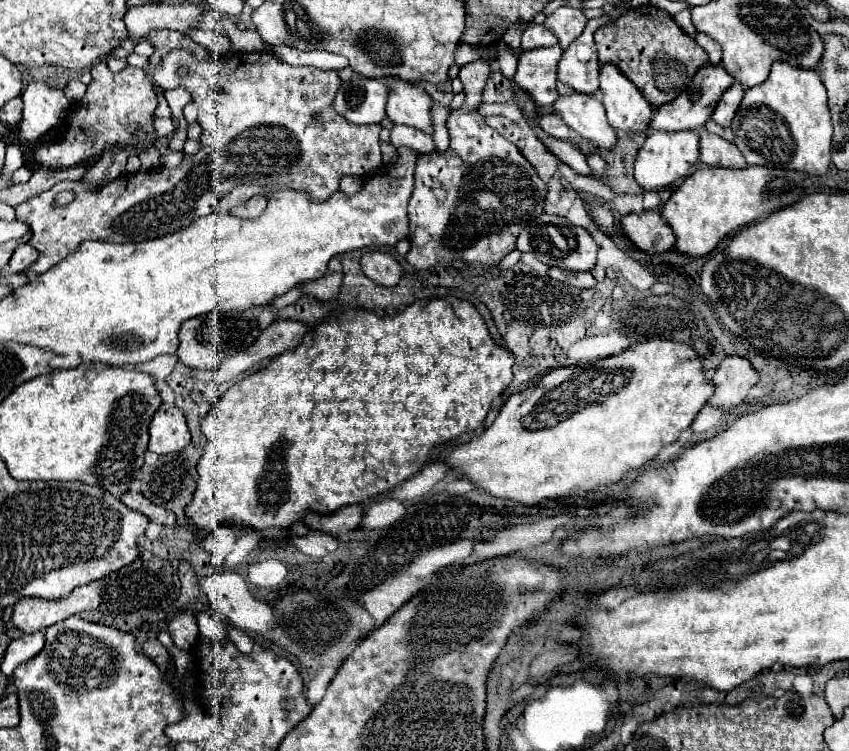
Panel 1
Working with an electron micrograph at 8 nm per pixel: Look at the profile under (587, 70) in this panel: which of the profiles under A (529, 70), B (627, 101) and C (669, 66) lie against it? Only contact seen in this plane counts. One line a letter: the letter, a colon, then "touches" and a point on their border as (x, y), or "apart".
A: touches (557, 66)
B: touches (599, 81)
C: touches (596, 30)

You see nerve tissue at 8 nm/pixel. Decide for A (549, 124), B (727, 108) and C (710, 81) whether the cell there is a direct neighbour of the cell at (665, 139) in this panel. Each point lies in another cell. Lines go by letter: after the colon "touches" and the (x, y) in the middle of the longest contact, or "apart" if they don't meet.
A: apart
B: apart
C: touches (673, 131)

